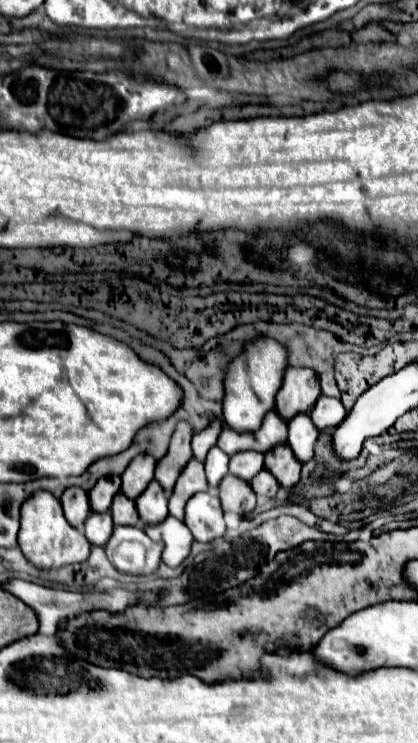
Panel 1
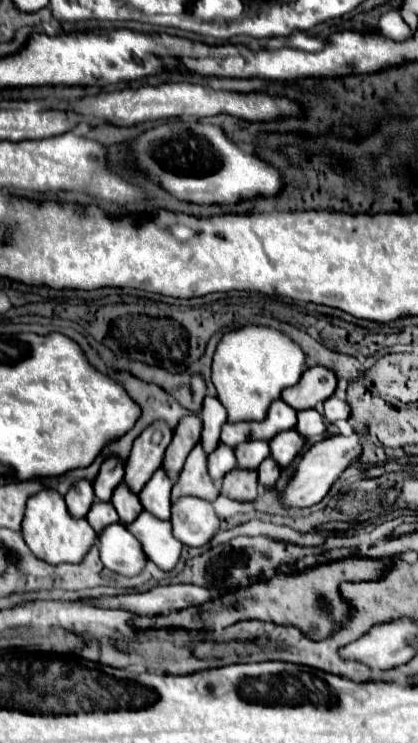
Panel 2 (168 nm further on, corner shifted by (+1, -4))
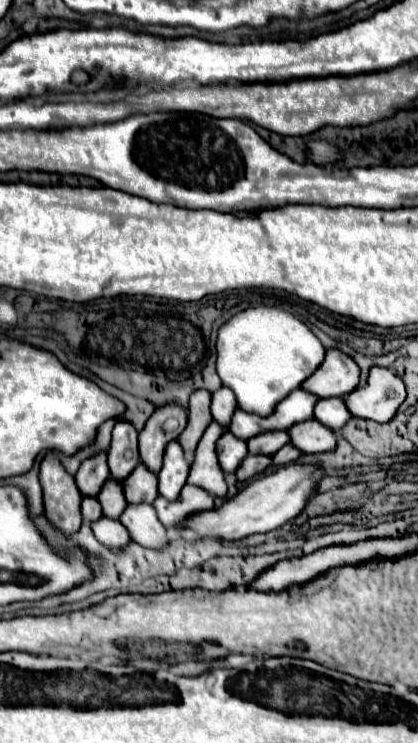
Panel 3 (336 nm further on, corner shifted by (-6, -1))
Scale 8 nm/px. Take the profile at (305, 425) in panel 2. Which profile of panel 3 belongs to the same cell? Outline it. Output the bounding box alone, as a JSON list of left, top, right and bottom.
[314,397,352,431]

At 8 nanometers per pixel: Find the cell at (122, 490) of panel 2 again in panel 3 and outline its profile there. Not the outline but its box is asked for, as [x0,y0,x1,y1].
[124,463,158,503]

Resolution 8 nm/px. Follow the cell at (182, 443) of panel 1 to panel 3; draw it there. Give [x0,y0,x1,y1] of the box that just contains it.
[178,389,212,461]

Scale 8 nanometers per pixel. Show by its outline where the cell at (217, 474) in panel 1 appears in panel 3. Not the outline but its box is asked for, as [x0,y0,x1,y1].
[216,431,248,473]

